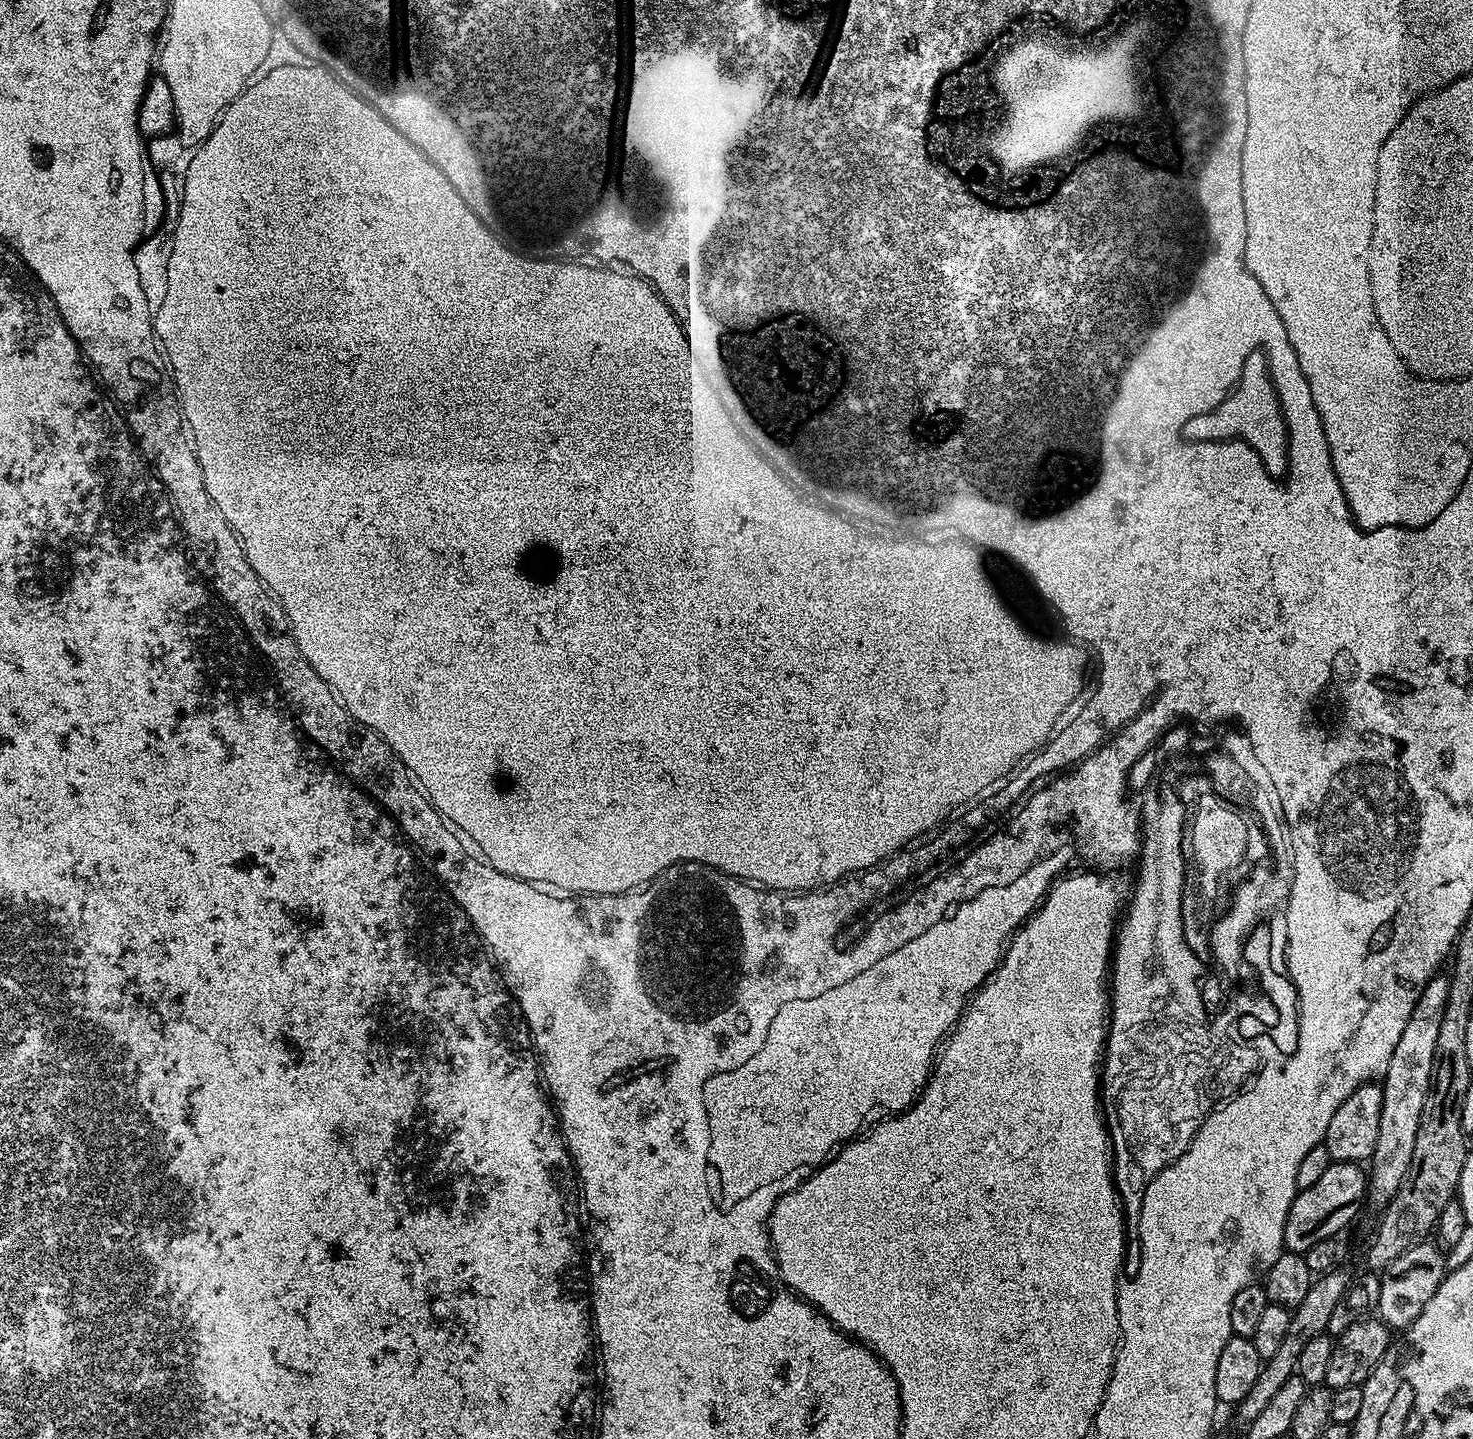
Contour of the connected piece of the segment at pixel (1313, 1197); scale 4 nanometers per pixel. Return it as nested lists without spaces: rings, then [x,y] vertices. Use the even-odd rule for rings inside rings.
[[[1334,1162],[1328,1167],[1326,1174],[1322,1174],[1322,1178],[1318,1178],[1318,1182],[1314,1182],[1314,1186],[1297,1191],[1296,1197],[1288,1205],[1288,1217],[1282,1233],[1282,1244],[1287,1251],[1303,1254],[1310,1250],[1310,1246],[1322,1242],[1322,1238],[1340,1236],[1343,1233],[1343,1228],[1359,1214],[1360,1207],[1365,1207],[1366,1204],[1368,1177],[1365,1169],[1360,1168],[1363,1167],[1359,1163]]]

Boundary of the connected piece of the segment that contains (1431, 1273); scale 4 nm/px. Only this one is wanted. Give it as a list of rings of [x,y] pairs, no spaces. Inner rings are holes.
[[[1421,1242],[1415,1248],[1407,1248],[1390,1266],[1386,1266],[1379,1273],[1380,1289],[1378,1290],[1378,1318],[1389,1329],[1403,1330],[1408,1328],[1418,1314],[1426,1307],[1426,1302],[1434,1298],[1438,1286],[1446,1275],[1446,1256],[1439,1247],[1427,1248],[1427,1243]]]

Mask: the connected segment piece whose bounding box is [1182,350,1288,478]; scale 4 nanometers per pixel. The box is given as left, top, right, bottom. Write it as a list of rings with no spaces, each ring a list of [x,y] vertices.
[[[1257,350],[1242,362],[1240,376],[1224,401],[1208,412],[1194,414],[1186,422],[1183,439],[1193,442],[1201,440],[1241,440],[1250,446],[1271,476],[1283,477],[1288,470],[1288,424],[1284,421],[1284,411],[1280,409],[1280,399],[1272,384],[1272,375],[1268,369],[1268,359]]]

